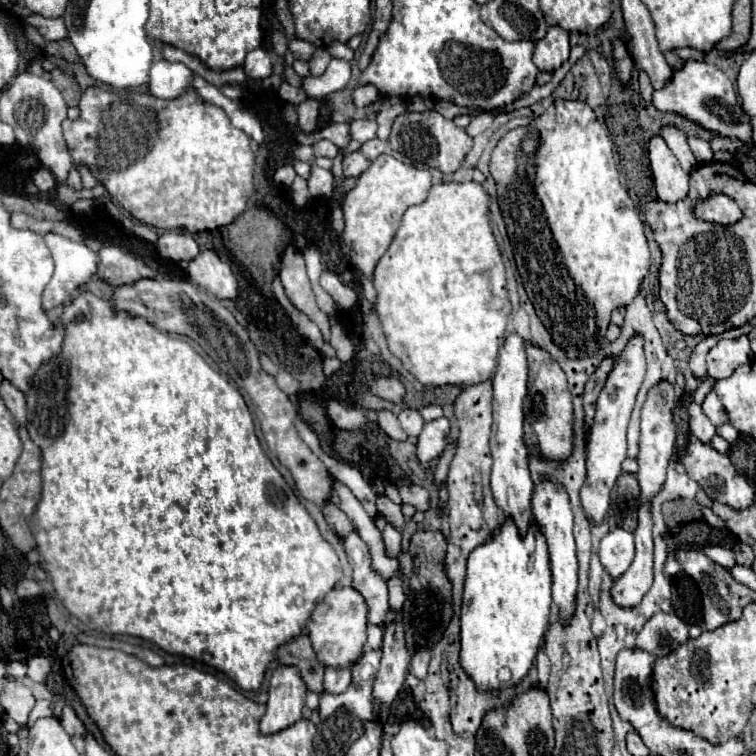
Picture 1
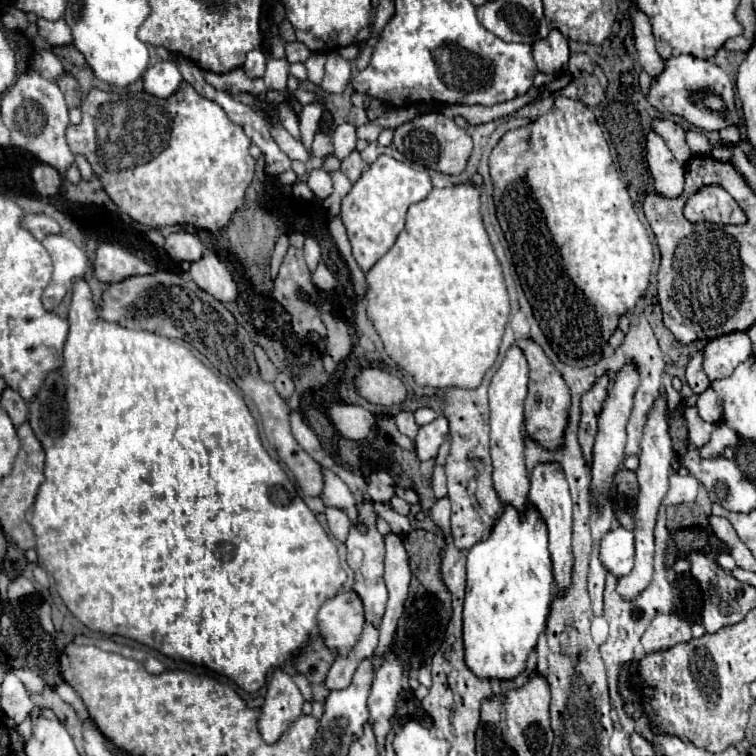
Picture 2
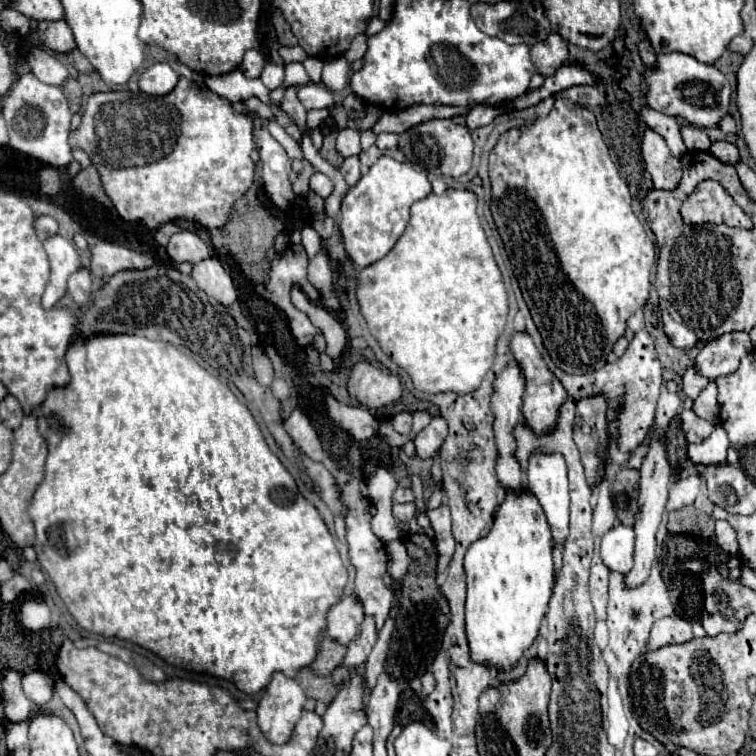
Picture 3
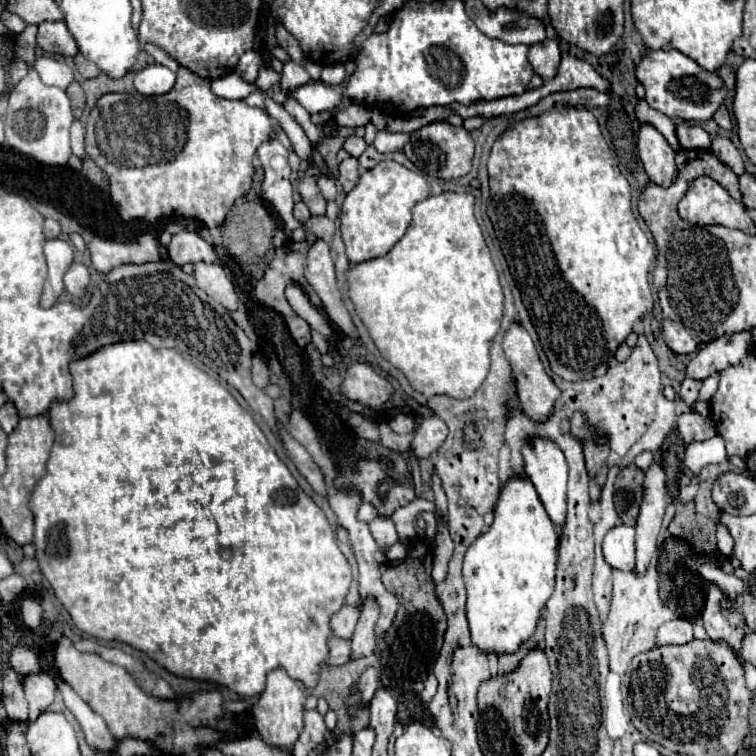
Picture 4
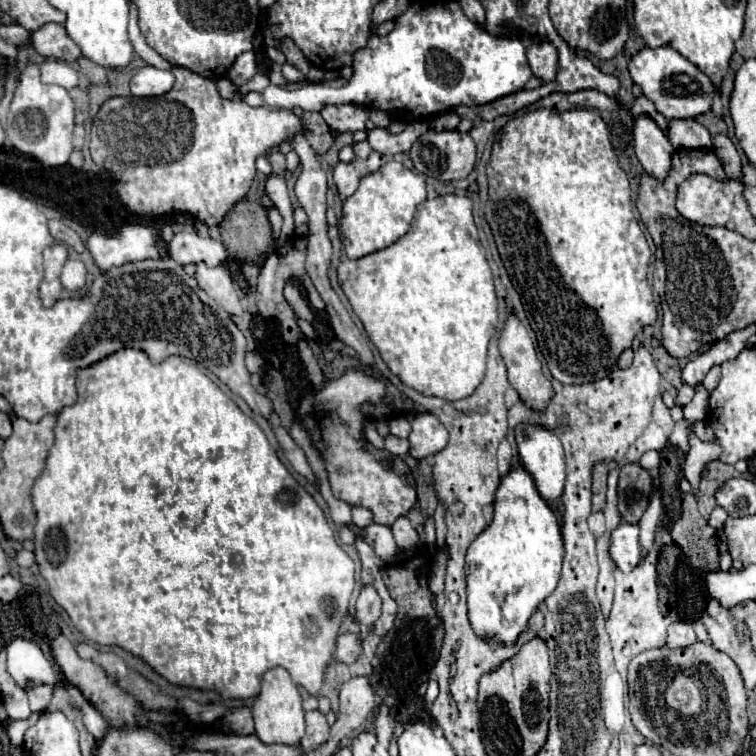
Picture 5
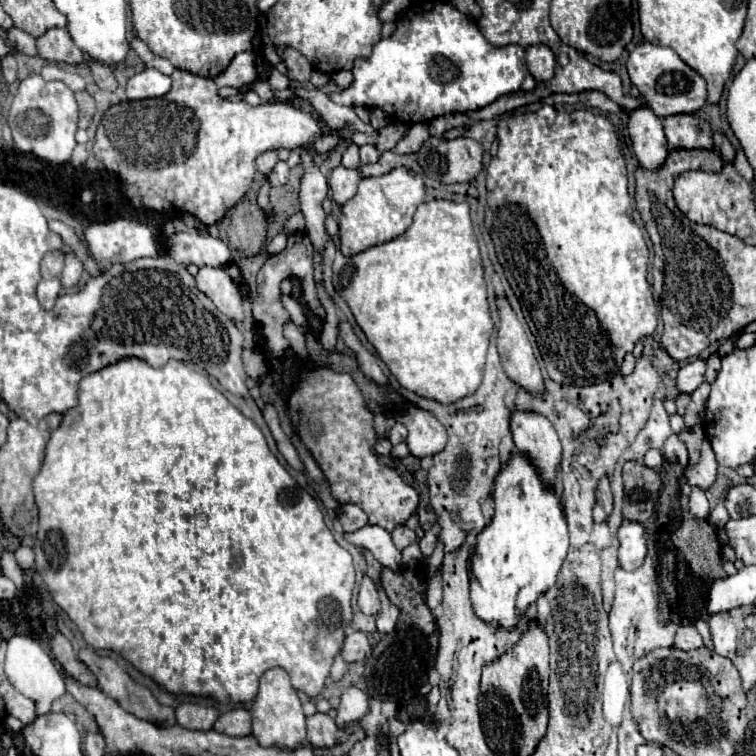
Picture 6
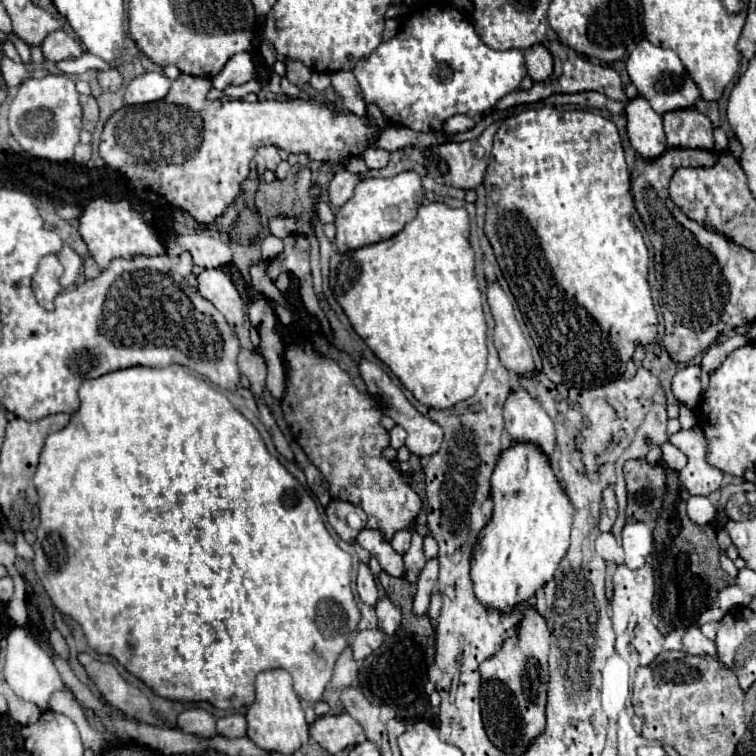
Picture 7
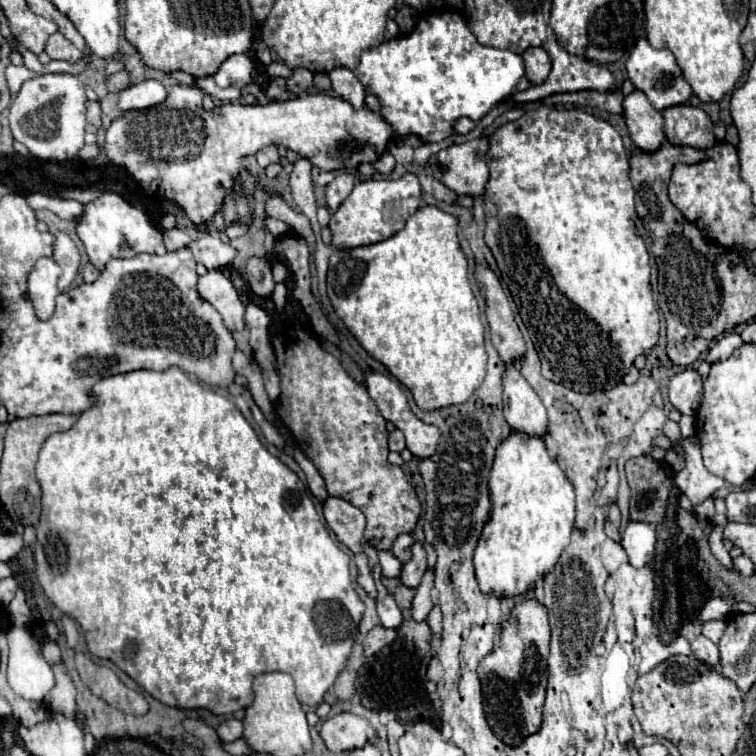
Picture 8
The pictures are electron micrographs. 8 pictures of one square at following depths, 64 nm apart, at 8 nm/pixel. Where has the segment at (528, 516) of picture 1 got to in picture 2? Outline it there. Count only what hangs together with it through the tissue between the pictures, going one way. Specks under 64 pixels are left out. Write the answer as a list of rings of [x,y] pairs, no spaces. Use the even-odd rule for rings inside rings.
[[[512,344],[500,368],[496,370],[490,382],[490,454],[492,454],[492,482],[498,492],[498,498],[504,506],[512,506],[518,512],[524,512],[528,506],[528,488],[530,474],[524,462],[524,398],[528,392],[528,362],[524,352]]]

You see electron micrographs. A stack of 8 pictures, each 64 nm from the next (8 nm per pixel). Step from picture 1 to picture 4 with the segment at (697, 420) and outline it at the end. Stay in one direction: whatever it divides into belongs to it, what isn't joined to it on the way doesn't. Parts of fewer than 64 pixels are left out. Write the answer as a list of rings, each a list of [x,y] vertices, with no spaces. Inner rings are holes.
[[[684,412],[676,420],[676,430],[682,436],[684,444],[694,440],[708,440],[716,434],[716,426],[710,418],[702,418],[696,412]]]

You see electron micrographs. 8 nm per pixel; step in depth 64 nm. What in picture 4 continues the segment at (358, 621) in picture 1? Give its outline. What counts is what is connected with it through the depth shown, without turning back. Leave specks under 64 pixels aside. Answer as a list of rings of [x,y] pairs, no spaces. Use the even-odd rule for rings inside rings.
[[[344,604],[344,608],[340,608],[340,612],[336,612],[332,616],[332,620],[330,620],[332,634],[338,636],[338,638],[348,640],[354,634],[354,628],[358,624],[358,618],[360,618],[360,608],[358,606]]]

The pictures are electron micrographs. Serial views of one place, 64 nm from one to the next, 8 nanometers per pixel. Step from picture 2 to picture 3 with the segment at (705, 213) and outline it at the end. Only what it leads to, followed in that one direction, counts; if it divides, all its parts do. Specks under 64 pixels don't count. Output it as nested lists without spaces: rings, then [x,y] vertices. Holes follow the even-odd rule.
[[[712,180],[700,182],[682,206],[682,218],[686,224],[728,224],[740,228],[752,228],[752,220],[732,200],[732,196]]]

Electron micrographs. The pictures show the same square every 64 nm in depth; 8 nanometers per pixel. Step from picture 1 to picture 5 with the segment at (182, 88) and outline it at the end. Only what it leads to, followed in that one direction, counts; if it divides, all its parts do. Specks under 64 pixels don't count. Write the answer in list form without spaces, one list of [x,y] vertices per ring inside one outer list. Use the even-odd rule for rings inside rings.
[[[144,66],[134,74],[130,90],[134,96],[160,96],[168,92],[172,84],[174,84],[174,74],[170,70]]]

